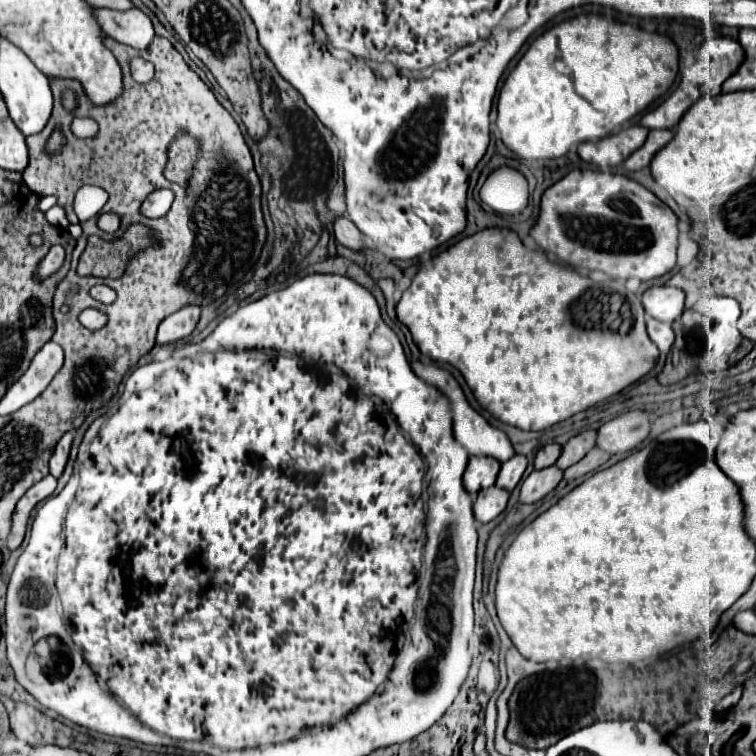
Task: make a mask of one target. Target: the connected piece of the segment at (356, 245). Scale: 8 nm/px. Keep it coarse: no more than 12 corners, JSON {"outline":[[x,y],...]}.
{"outline":[[335,219],[335,239],[353,251],[365,249],[353,221]]}

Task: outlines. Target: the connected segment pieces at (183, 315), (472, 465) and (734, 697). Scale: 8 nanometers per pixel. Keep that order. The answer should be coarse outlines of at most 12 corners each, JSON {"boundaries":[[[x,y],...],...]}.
{"boundaries":[[[191,305],[159,325],[157,343],[189,337],[201,309]],[[469,457],[463,485],[471,497],[495,483],[499,461]],[[742,685],[725,696],[715,708],[716,712],[733,708],[742,695]]]}

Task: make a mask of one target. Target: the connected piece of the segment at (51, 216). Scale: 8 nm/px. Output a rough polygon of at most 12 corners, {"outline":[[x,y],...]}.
{"outline":[[51,207],[45,215],[53,225],[69,227],[65,209]]}

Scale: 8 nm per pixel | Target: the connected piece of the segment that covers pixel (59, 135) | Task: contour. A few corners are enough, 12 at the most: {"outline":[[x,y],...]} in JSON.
{"outline":[[53,129],[47,151],[53,155],[65,145],[61,129]]}

